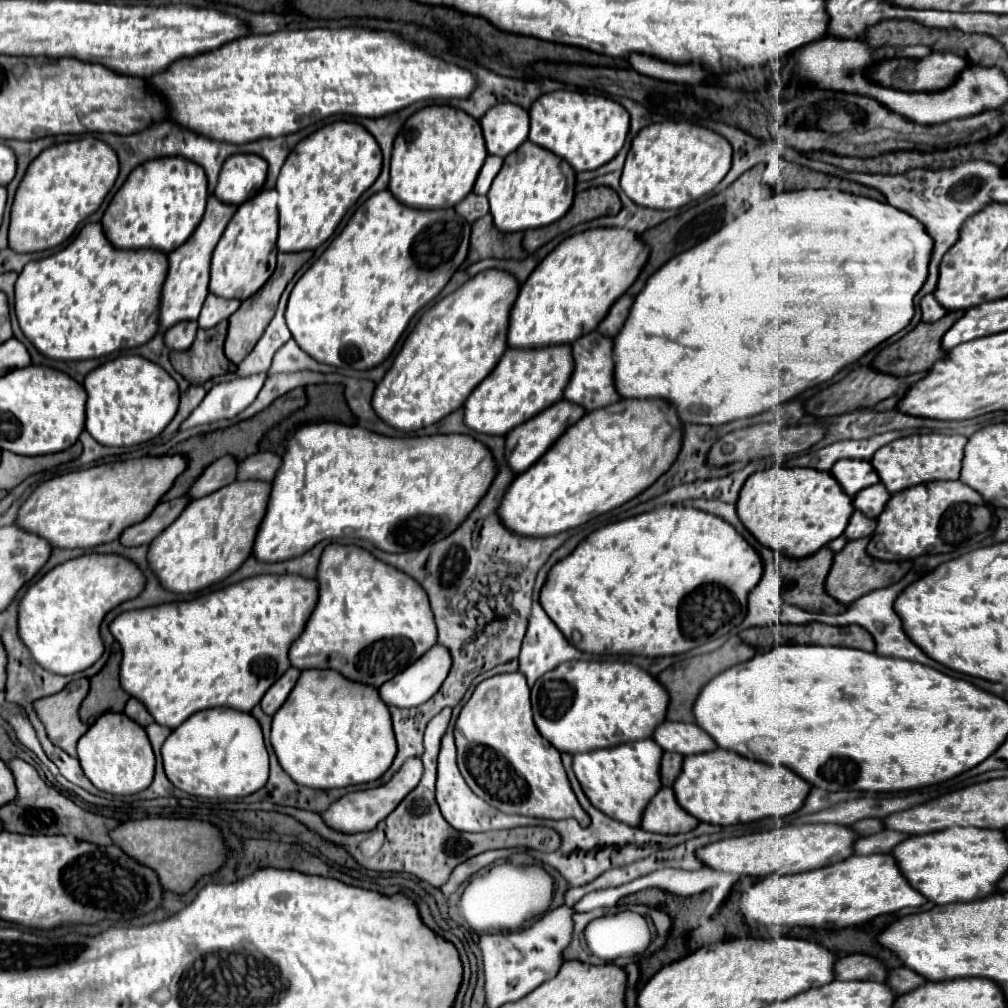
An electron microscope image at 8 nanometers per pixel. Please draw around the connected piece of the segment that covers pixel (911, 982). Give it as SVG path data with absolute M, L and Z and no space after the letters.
M904 966L892 970L890 976L888 976L888 984L892 986L892 990L896 994L906 994L906 992L922 986L924 982L926 982L924 976L920 976L918 972L914 972L910 968L904 968Z

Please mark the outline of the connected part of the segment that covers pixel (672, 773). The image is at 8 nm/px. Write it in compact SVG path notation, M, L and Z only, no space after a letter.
M664 752L664 756L662 756L662 768L660 768L662 784L664 786L672 786L674 784L674 780L678 778L678 774L682 770L682 760L684 760L682 754Z

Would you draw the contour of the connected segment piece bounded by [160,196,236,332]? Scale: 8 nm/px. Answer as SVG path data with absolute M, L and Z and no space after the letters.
M214 196L208 198L206 204L206 212L202 222L196 226L194 234L182 244L178 246L178 250L172 250L168 254L168 278L162 290L162 304L160 304L160 332L166 332L170 326L174 326L176 322L182 320L196 320L200 314L200 308L204 304L204 298L208 296L208 282L210 282L210 260L212 260L212 252L226 228L226 224L230 222L230 218L234 216L236 206L226 206L226 202L218 202Z

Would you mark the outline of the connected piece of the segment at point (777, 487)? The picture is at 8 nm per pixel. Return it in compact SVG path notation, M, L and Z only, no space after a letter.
M770 468L746 480L736 510L740 522L760 544L788 558L806 558L844 534L854 506L828 472L814 468Z

